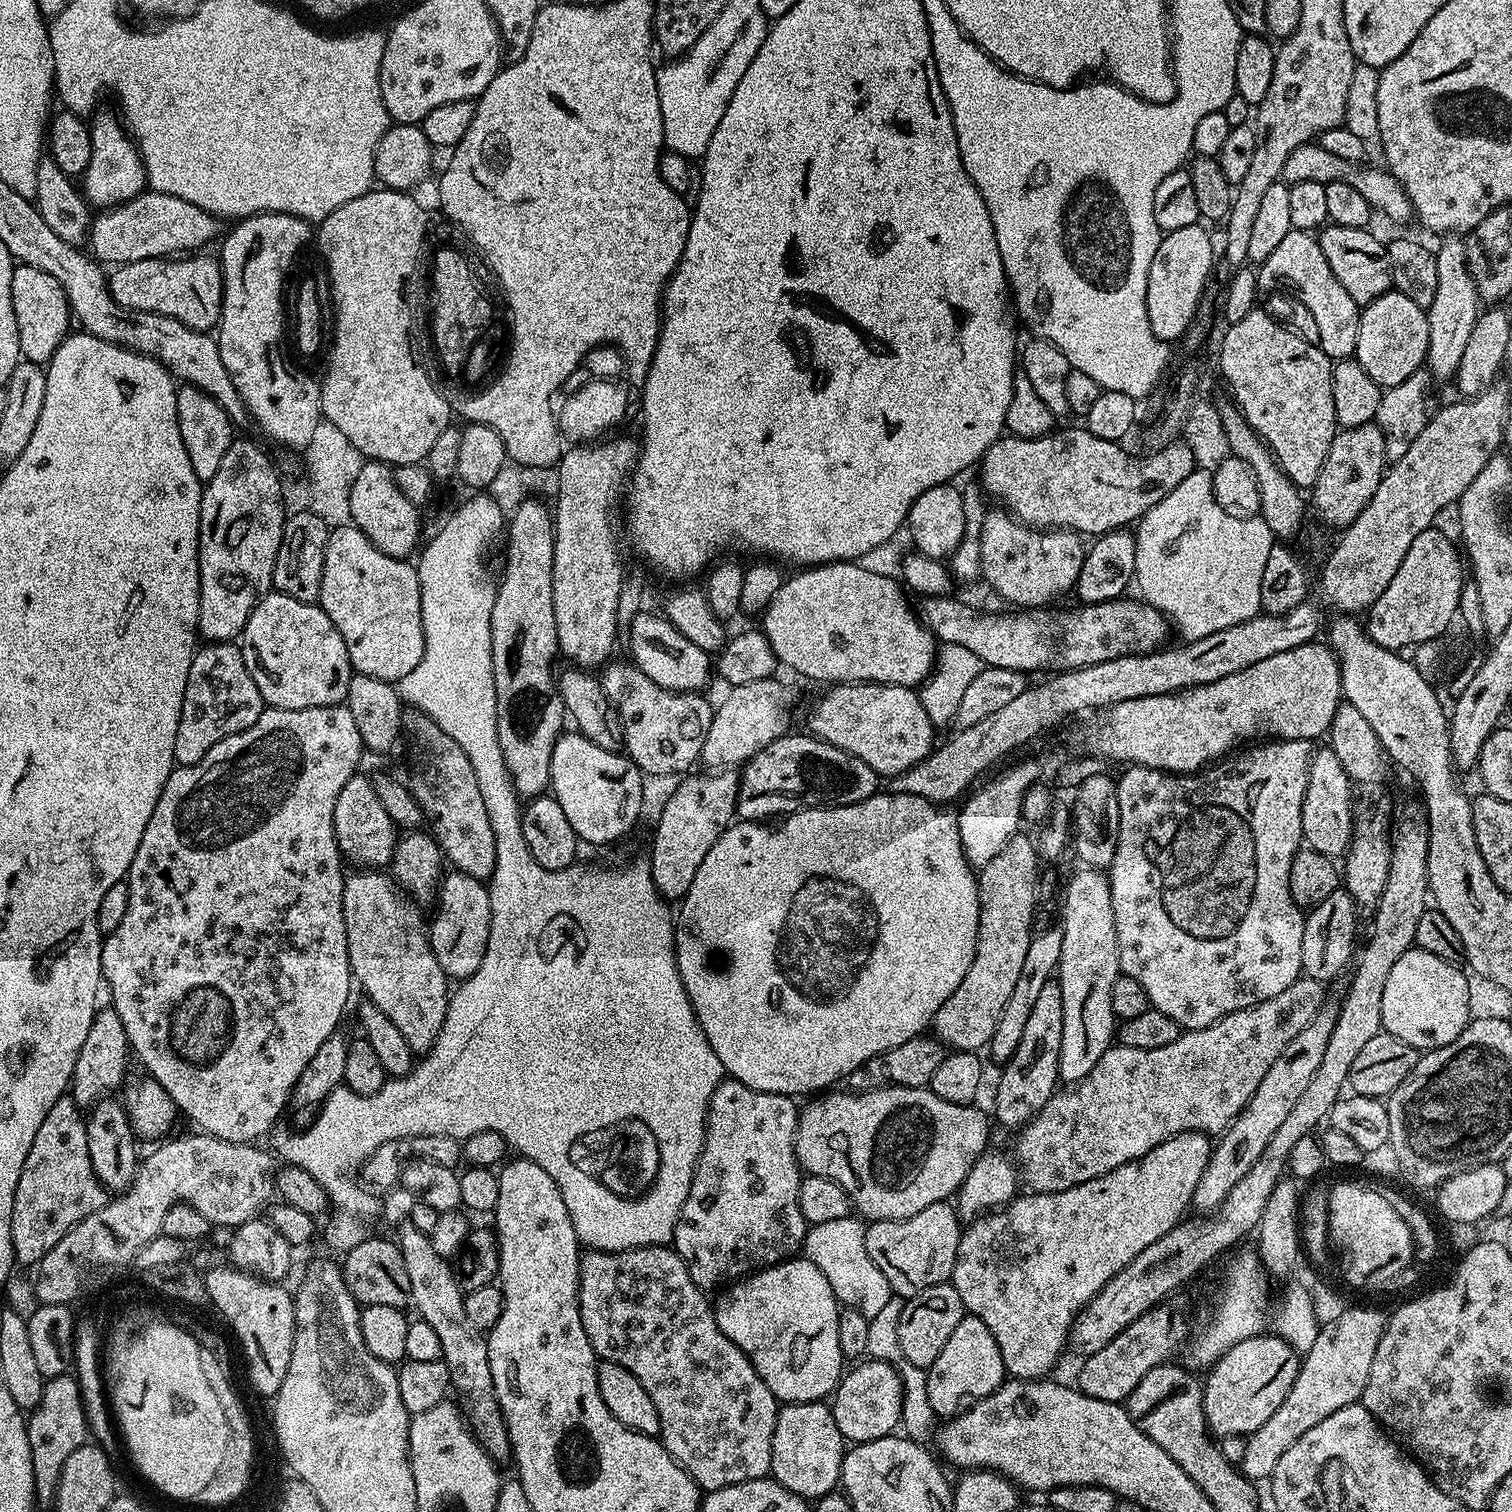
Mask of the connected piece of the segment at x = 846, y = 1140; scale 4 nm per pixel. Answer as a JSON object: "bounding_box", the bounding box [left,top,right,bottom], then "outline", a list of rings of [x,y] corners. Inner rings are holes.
{"bounding_box":[796,1084,989,1222],"outline":[[[890,1084],[886,1088],[871,1088],[869,1092],[854,1092],[851,1090],[843,1090],[844,1092],[836,1091],[840,1090],[825,1091],[815,1098],[809,1099],[807,1101],[809,1104],[806,1105],[805,1108],[803,1105],[802,1111],[800,1112],[800,1121],[796,1127],[796,1160],[807,1175],[830,1178],[830,1182],[838,1182],[838,1186],[842,1186],[842,1190],[846,1190],[846,1194],[851,1198],[853,1209],[855,1209],[865,1221],[871,1222],[874,1220],[901,1220],[902,1218],[910,1218],[922,1210],[926,1210],[926,1206],[945,1203],[949,1198],[955,1197],[957,1193],[959,1193],[961,1184],[964,1183],[964,1180],[970,1174],[970,1170],[975,1166],[977,1158],[983,1156],[986,1149],[989,1147],[989,1113],[987,1116],[987,1114],[980,1109],[980,1106],[946,1102],[942,1098],[938,1098],[938,1094],[934,1094],[931,1087],[907,1088],[906,1086]]]}

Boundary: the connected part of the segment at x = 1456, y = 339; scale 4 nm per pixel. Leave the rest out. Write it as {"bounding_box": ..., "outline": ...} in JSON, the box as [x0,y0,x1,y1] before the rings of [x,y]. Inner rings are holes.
{"bounding_box":[1426,238,1482,381],"outline":[[[1444,238],[1440,248],[1435,249],[1438,266],[1438,290],[1434,290],[1434,302],[1426,309],[1428,313],[1427,371],[1431,379],[1451,381],[1462,362],[1462,354],[1466,350],[1466,342],[1470,339],[1470,330],[1474,330],[1474,322],[1481,314],[1482,301],[1476,293],[1476,283],[1468,269],[1464,240],[1460,238]]]}

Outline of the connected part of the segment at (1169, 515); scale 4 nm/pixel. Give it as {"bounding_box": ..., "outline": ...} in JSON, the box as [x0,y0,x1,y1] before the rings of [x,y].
{"bounding_box":[1134,470,1274,642],"outline":[[[1197,470],[1191,472],[1186,478],[1186,482],[1182,482],[1179,486],[1170,490],[1170,494],[1166,494],[1166,498],[1162,498],[1162,502],[1158,502],[1158,506],[1154,506],[1147,514],[1141,516],[1134,528],[1136,537],[1136,574],[1134,577],[1135,587],[1140,587],[1139,595],[1144,603],[1154,606],[1158,611],[1164,613],[1169,621],[1181,632],[1185,641],[1191,642],[1200,638],[1206,638],[1206,634],[1214,634],[1218,630],[1226,630],[1228,626],[1238,626],[1242,622],[1252,620],[1254,617],[1261,615],[1260,599],[1262,598],[1262,570],[1266,570],[1266,557],[1270,554],[1274,537],[1270,526],[1266,526],[1266,522],[1258,514],[1237,514],[1235,511],[1225,508],[1215,498],[1215,492],[1212,489],[1211,471],[1203,472]]]}

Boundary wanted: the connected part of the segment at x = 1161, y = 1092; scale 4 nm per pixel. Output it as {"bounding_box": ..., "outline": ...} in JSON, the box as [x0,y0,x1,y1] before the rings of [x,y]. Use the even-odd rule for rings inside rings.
{"bounding_box":[1014,974,1326,1192],"outline":[[[1301,974],[1297,980],[1290,982],[1290,986],[1286,986],[1286,990],[1282,990],[1282,994],[1274,994],[1274,998],[1266,998],[1266,1002],[1258,1002],[1254,1006],[1246,1006],[1242,1010],[1234,1010],[1230,1014],[1223,1016],[1218,1022],[1214,1022],[1205,1028],[1181,1031],[1180,1037],[1174,1042],[1170,1042],[1170,1046],[1158,1046],[1158,1050],[1138,1050],[1137,1048],[1125,1048],[1123,1046],[1108,1048],[1106,1054],[1102,1054],[1102,1058],[1098,1058],[1098,1066],[1094,1066],[1094,1070],[1090,1070],[1090,1074],[1086,1074],[1084,1080],[1080,1081],[1071,1090],[1057,1090],[1050,1098],[1050,1102],[1046,1102],[1046,1106],[1042,1106],[1040,1113],[1034,1119],[1028,1121],[1023,1128],[1019,1129],[1017,1136],[1020,1137],[1016,1140],[1016,1156],[1014,1155],[1014,1160],[1018,1165],[1018,1172],[1022,1177],[1023,1183],[1025,1180],[1032,1192],[1070,1190],[1082,1182],[1090,1182],[1094,1178],[1102,1178],[1102,1174],[1110,1174],[1114,1170],[1118,1170],[1118,1166],[1122,1166],[1126,1162],[1137,1160],[1146,1154],[1150,1154],[1150,1150],[1154,1150],[1154,1146],[1162,1146],[1162,1142],[1166,1142],[1183,1132],[1223,1133],[1224,1129],[1239,1116],[1240,1111],[1250,1102],[1254,1090],[1258,1090],[1262,1078],[1266,1078],[1266,1074],[1270,1070],[1270,1066],[1274,1066],[1274,1062],[1278,1062],[1278,1054],[1282,1054],[1282,1050],[1286,1050],[1287,1044],[1301,1030],[1306,1030],[1306,1026],[1310,1026],[1310,1022],[1314,1022],[1318,1010],[1326,1003],[1324,988],[1326,988],[1325,981],[1315,980]]]}

